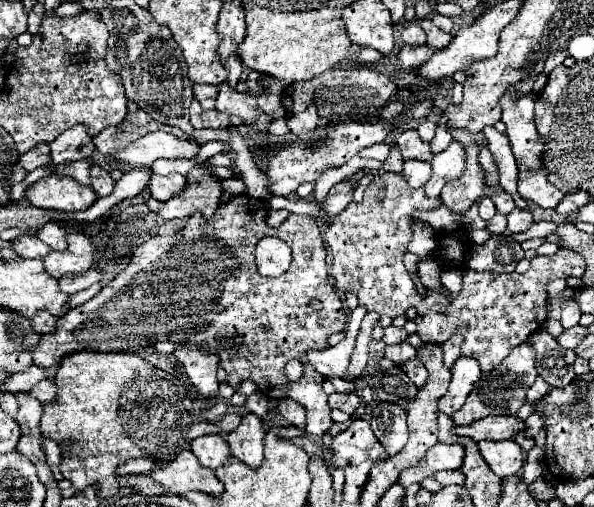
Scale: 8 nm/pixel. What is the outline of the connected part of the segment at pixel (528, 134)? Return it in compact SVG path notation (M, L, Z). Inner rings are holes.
M512 94L508 96L502 96L502 122L506 124L506 130L508 130L508 140L510 140L510 148L512 148L512 154L516 158L516 164L518 164L518 192L524 200L532 200L534 204L542 206L542 208L556 208L556 204L562 200L562 192L552 186L546 176L546 166L542 164L542 158L544 158L544 142L540 140L538 132L536 132L536 126L534 126L534 100L536 94L528 94L524 98L514 98Z

